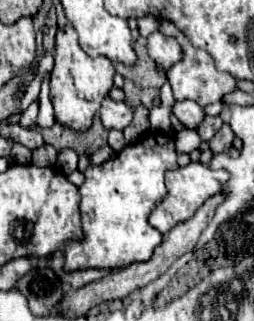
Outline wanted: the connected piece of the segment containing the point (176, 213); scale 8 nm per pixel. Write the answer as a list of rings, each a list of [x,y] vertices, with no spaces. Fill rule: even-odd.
[[[198,160],[170,170],[166,174],[166,188],[168,188],[168,198],[164,198],[162,202],[156,204],[156,208],[150,214],[150,224],[160,230],[162,234],[166,234],[170,228],[174,228],[178,222],[184,222],[188,218],[194,216],[194,212],[216,192],[220,192],[224,188],[224,184],[228,182],[230,174],[226,170],[212,170],[208,164],[202,164]]]

